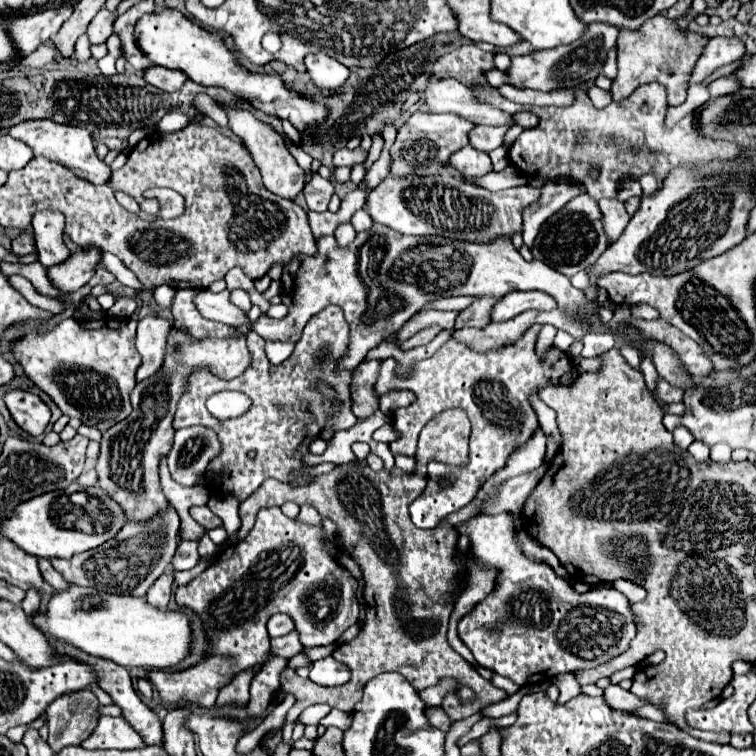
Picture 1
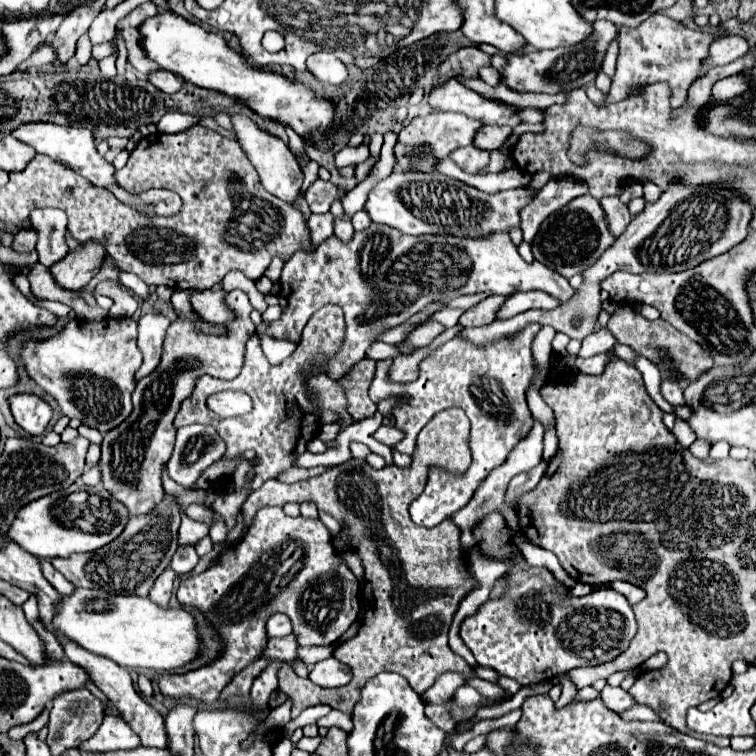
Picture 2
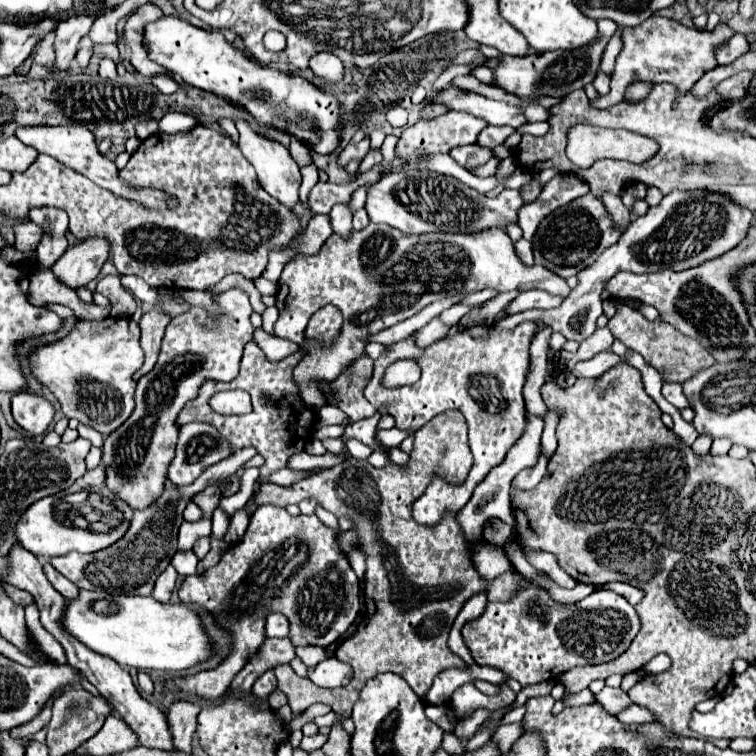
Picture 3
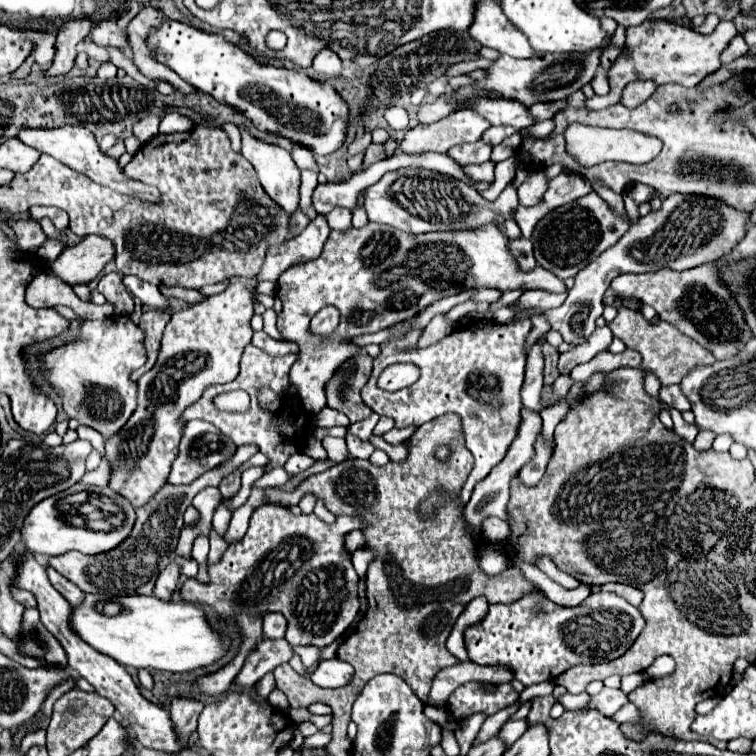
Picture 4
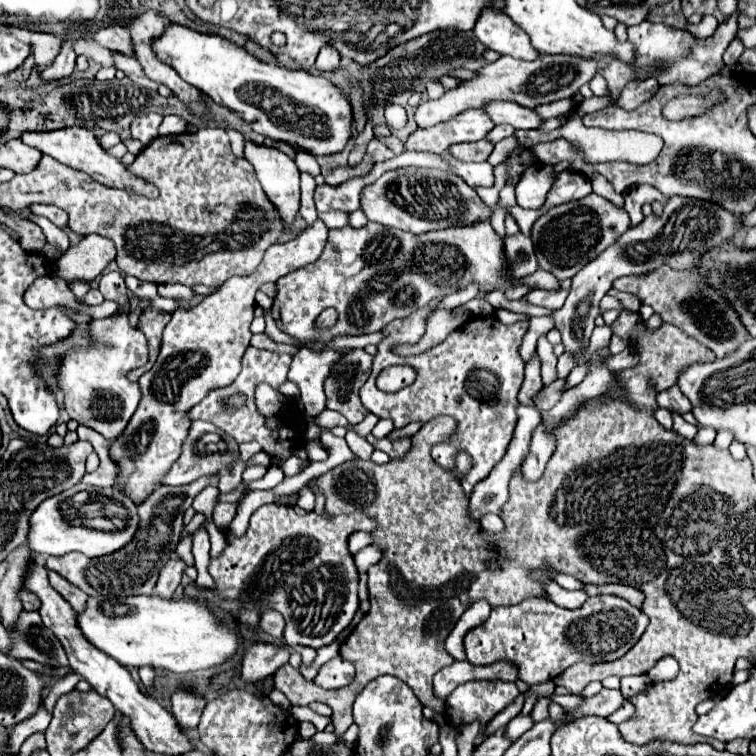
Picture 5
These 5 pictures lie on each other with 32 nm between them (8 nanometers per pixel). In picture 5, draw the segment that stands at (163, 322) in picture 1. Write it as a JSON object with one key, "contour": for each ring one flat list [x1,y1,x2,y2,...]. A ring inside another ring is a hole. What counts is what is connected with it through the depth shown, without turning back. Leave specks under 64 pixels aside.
{"contour":[[144,310,140,314,140,320,138,320,138,330,142,330,148,338,148,348,150,348,150,360,146,366,142,368,136,368,136,370,130,370,128,372,128,380,136,382,144,372,148,372,154,362,156,362,156,356,160,352,160,342,162,342,162,330,166,328,166,324,170,322,170,314,168,312,160,312,160,310]]}

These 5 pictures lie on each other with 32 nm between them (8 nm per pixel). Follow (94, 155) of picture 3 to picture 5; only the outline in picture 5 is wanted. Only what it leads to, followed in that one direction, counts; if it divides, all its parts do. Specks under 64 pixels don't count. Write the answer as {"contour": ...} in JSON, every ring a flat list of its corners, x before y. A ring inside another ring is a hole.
{"contour":[[62,128,62,130,54,130,54,132,30,132,30,134,22,134,22,140,28,146,38,148,42,154,52,156,54,160,74,168,74,170,82,170,86,174,90,174,94,180,110,186,110,188,120,188,126,190,130,194,142,194,146,198,156,198,158,196,158,188,150,182,146,182,140,176,134,176,132,172,128,172,126,164,122,164,118,158,114,158,112,154,108,154,106,150,102,150,102,146,98,144,96,136,86,130,86,128]]}

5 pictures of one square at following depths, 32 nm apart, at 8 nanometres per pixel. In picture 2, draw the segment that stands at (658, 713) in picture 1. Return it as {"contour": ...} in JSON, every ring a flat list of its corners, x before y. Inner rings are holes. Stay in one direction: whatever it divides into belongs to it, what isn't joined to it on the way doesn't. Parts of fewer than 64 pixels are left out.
{"contour":[[640,704,624,710,624,716,628,716,628,720,644,720,644,722,646,722,646,720,658,720,658,718,660,718,652,708,640,706]]}

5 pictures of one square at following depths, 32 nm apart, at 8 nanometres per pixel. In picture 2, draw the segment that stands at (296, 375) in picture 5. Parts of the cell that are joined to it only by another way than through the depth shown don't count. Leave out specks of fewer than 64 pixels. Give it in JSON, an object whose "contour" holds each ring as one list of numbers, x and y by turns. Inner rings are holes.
{"contour":[[370,224,366,230,354,232,348,244,330,236,312,256,298,252,284,264,278,292,284,312,266,328,266,334,300,342,302,330,316,310,326,304,340,306,344,310,346,336,340,350,322,368,322,372,338,380,366,356,368,346,376,342,378,334,406,322,426,304,476,292,512,294,518,290,542,290,560,302,570,300,574,294,574,288,558,272,540,262,524,262,508,232,492,232,480,238,446,234,408,236,384,224]]}

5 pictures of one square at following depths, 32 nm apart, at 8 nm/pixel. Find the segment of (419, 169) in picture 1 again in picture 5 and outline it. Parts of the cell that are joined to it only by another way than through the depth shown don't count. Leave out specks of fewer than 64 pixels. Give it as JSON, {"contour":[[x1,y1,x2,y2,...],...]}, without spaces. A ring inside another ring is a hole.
{"contour":[[470,110,470,112,464,112,462,116,456,116,454,120,448,120,446,124,438,124,426,130,416,130,408,138,406,148,440,154,448,150,452,144,482,140,492,128,494,128,494,122,486,112]]}

